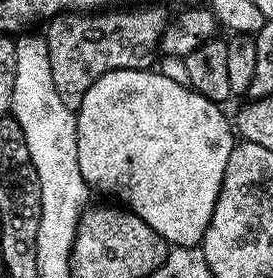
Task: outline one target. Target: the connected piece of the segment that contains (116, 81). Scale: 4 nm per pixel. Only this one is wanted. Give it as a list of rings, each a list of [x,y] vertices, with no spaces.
[[[120,69],[103,75],[83,95],[81,108],[76,110],[77,115],[77,154],[79,155],[79,171],[90,190],[101,193],[110,193],[130,213],[139,215],[147,227],[151,227],[163,240],[168,241],[173,247],[197,247],[205,240],[205,232],[211,223],[211,215],[215,211],[215,203],[219,199],[219,191],[223,183],[223,175],[227,171],[227,159],[231,159],[231,151],[235,144],[235,129],[225,118],[225,113],[220,104],[209,101],[203,95],[189,88],[188,85],[175,83],[175,79],[167,79],[159,71],[153,69]]]

